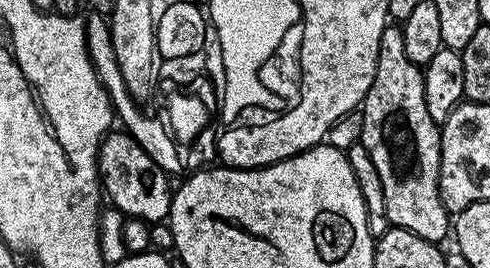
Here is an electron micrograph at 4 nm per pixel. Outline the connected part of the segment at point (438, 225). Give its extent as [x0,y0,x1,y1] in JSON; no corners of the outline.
[361,26,449,244]

